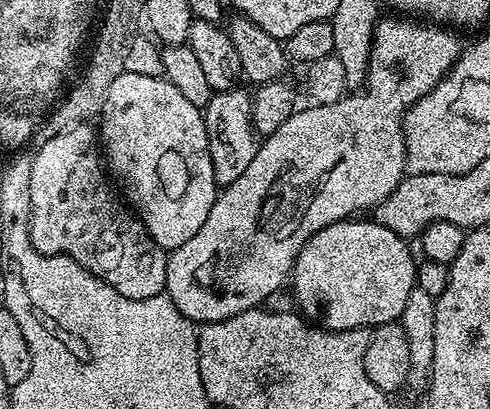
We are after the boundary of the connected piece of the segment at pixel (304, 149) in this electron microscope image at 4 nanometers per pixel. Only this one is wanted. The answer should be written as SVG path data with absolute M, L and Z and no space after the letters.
M391 16L395 18L380 17L375 23L375 37L371 40L371 55L367 61L367 79L363 81L360 89L348 93L337 104L325 104L324 106L308 105L308 110L296 109L295 113L277 128L277 132L266 135L259 142L259 150L253 156L253 161L249 163L249 168L233 180L233 184L222 187L218 191L213 208L209 208L209 216L205 216L205 224L197 228L197 236L192 236L190 240L185 240L181 248L170 251L167 255L167 284L165 293L173 300L173 304L191 322L202 324L205 322L220 322L229 316L237 316L246 310L253 310L264 305L263 302L270 294L275 294L290 279L292 270L295 269L295 261L301 252L301 248L321 228L325 228L334 222L341 222L350 219L352 216L359 216L362 210L370 211L379 206L388 198L391 193L401 184L401 180L408 173L407 169L407 149L405 148L405 136L403 135L403 118L407 110L417 99L425 96L437 83L445 77L448 70L453 68L453 64L463 53L464 43L459 43L459 38L454 29L443 24L428 24L423 20L412 20L407 16Z

